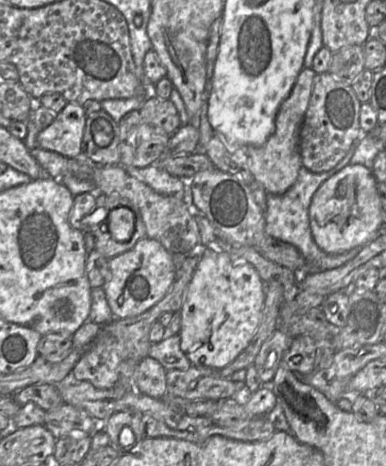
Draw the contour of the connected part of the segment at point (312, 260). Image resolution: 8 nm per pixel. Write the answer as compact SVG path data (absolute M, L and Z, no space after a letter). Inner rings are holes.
M359 138L351 145L347 154L338 162L338 164L329 171L313 173L305 166L301 166L295 183L281 195L267 193L267 207L265 211L265 233L267 236L279 239L294 245L306 260L306 272L318 272L337 268L347 261L353 259L361 248L353 248L349 251L339 254L327 254L322 251L315 243L309 222L309 207L312 197L319 186L328 178L342 170L350 163Z

